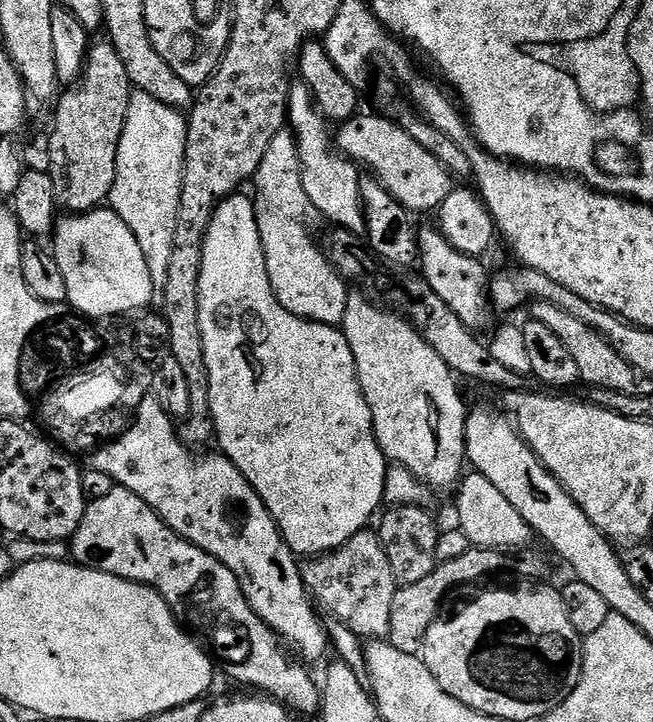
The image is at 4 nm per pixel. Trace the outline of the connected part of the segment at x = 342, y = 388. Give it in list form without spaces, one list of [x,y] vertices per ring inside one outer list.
[[[233,194],[223,200],[214,210],[204,235],[204,245],[200,255],[200,277],[198,278],[198,326],[202,330],[202,350],[204,351],[205,369],[208,371],[209,410],[212,412],[215,443],[220,443],[219,451],[228,457],[230,462],[254,486],[258,498],[270,510],[282,538],[290,546],[290,550],[300,558],[320,556],[324,552],[333,552],[359,532],[365,531],[368,524],[381,511],[380,504],[384,500],[384,487],[389,465],[380,451],[376,435],[372,429],[370,406],[366,406],[366,398],[362,394],[362,386],[358,382],[358,374],[354,366],[354,354],[350,350],[350,342],[346,342],[343,331],[330,324],[315,324],[313,320],[303,320],[290,314],[278,302],[274,290],[268,284],[266,274],[266,258],[262,250],[262,242],[258,234],[256,221],[256,205],[253,197]]]

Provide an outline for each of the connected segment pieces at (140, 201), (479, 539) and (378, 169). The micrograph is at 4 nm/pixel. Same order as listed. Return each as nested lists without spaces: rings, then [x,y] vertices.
[[[133,91],[130,106],[126,110],[126,126],[122,126],[122,138],[118,142],[116,181],[112,187],[110,207],[118,214],[118,218],[122,218],[122,222],[126,222],[126,226],[130,226],[134,238],[138,238],[138,246],[142,246],[142,255],[150,270],[152,291],[156,294],[163,293],[170,267],[170,246],[174,246],[174,222],[178,214],[187,137],[187,119],[177,109],[150,98],[145,92]]]
[[[479,474],[465,475],[459,481],[460,493],[456,496],[456,516],[460,531],[466,534],[469,545],[477,548],[495,548],[497,550],[524,550],[534,540],[531,526],[510,506],[510,502],[501,492],[490,486],[490,481]]]
[[[357,114],[351,116],[349,120],[343,121],[337,128],[340,129],[337,132],[335,129],[334,132],[335,147],[361,169],[367,170],[369,168],[372,171],[369,173],[377,182],[410,214],[417,214],[416,212],[435,213],[439,209],[440,204],[446,201],[447,196],[454,189],[452,173],[446,171],[428,150],[422,150],[422,146],[418,146],[418,142],[414,142],[414,138],[410,138],[410,134],[406,134],[406,130],[401,128],[395,119],[387,120],[384,116],[363,116],[363,114]]]

